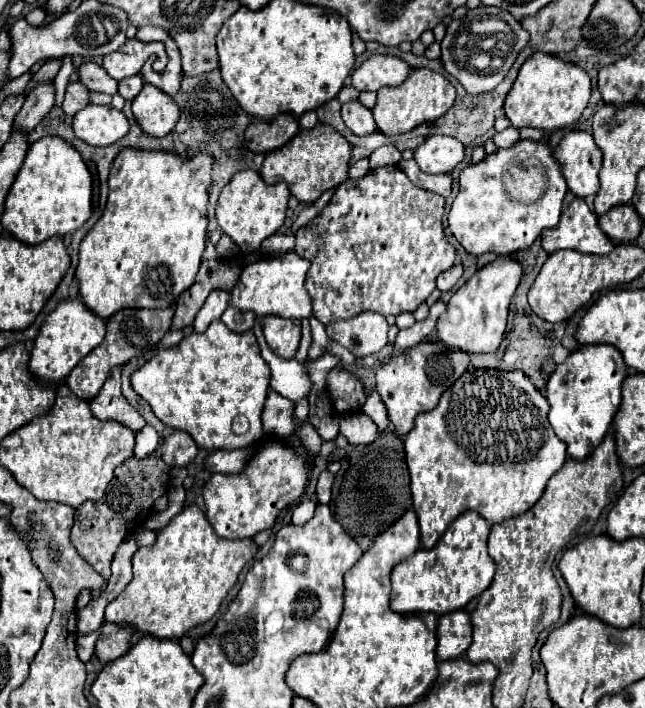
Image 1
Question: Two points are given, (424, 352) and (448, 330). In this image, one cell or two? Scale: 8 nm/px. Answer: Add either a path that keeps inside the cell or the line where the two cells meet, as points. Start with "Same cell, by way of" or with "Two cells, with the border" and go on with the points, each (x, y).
Two cells, with the border (438, 339), (444, 342), (444, 344), (446, 344), (446, 346), (449, 349), (453, 348), (456, 350), (461, 350), (469, 353), (469, 355)

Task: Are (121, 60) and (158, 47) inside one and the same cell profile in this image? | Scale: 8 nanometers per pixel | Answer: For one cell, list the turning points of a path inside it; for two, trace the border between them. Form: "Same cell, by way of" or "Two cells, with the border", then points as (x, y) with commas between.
Same cell, by way of (140, 58)

